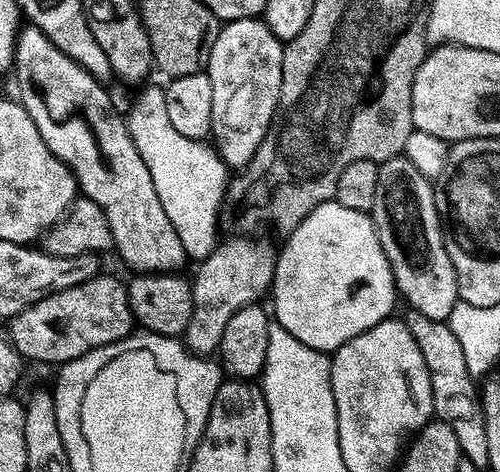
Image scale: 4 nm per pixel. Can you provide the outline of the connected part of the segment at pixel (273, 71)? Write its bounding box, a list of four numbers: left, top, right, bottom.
[206,19,284,169]

